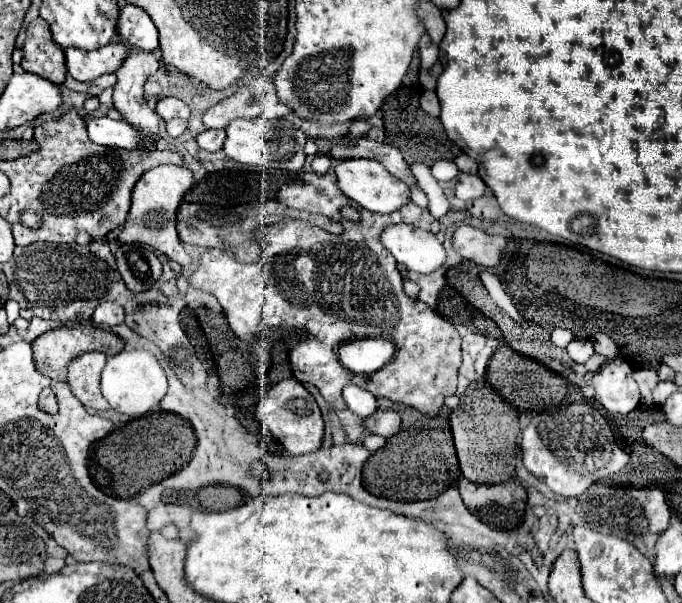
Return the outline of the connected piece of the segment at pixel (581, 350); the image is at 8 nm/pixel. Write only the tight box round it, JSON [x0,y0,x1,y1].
[566,339,595,363]

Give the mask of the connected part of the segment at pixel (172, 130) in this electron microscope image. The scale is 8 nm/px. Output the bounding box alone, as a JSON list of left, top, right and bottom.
[166,119,188,137]

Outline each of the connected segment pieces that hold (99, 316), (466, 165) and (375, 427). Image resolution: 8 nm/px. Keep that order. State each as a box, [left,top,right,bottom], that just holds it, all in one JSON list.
[[92,303,124,327],[454,153,478,173],[366,409,400,437]]

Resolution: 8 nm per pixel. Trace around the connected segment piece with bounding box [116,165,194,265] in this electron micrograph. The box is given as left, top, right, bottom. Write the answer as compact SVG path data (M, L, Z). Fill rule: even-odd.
M160 165L150 171L146 171L132 191L132 207L130 215L124 223L124 229L116 235L116 241L120 243L146 243L170 259L174 259L180 265L188 265L190 257L182 247L182 241L176 231L176 213L184 199L184 195L192 189L194 177L192 171L178 165Z

